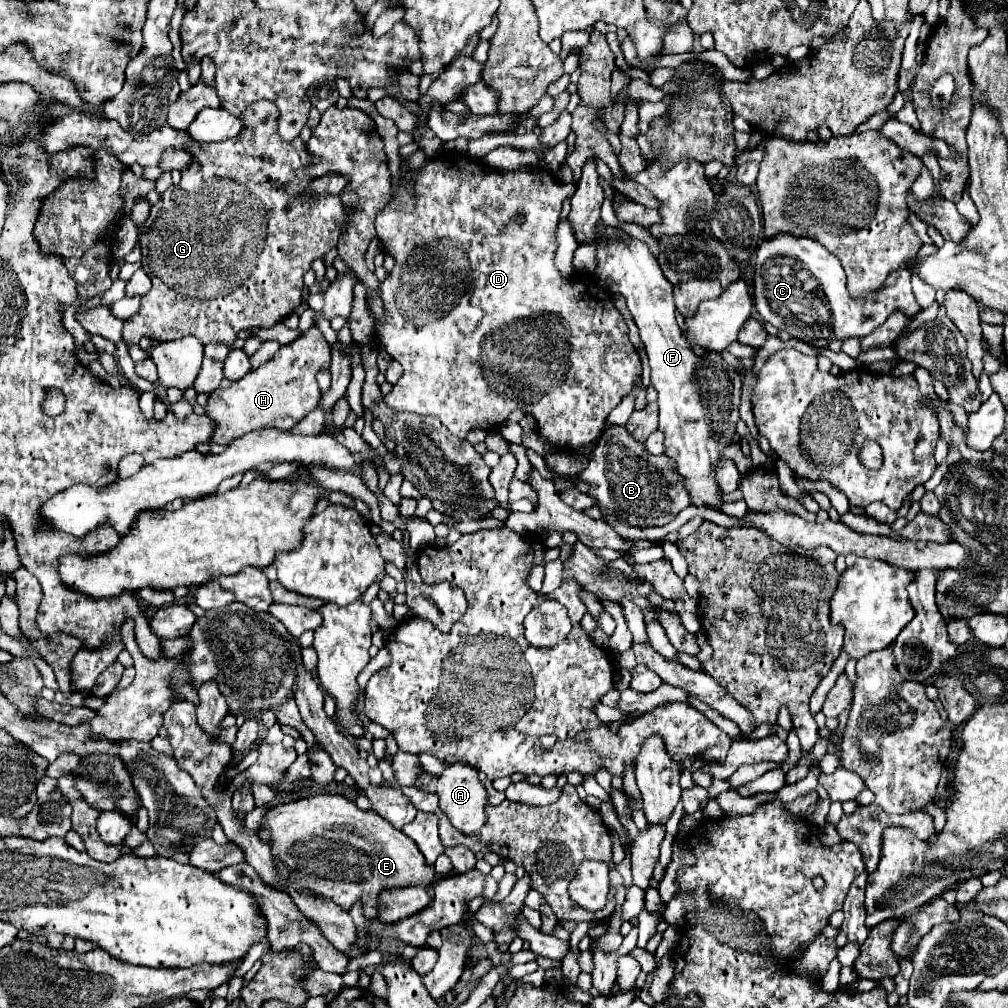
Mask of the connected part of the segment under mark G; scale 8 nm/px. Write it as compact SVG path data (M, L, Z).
M261 100L251 104L241 116L245 118L245 130L237 138L217 144L197 144L189 150L195 156L193 166L185 168L181 182L167 188L151 208L141 252L143 270L149 274L153 286L141 298L141 310L127 320L129 326L125 326L123 334L127 346L139 344L141 336L165 342L189 334L197 336L203 344L225 342L231 346L239 330L279 324L301 304L303 274L311 268L311 262L323 258L327 250L337 246L347 226L351 210L343 206L341 194L307 198L285 190L283 182L293 180L297 170L309 168L313 154L309 154L301 138L291 142L281 140L275 128L277 108Z

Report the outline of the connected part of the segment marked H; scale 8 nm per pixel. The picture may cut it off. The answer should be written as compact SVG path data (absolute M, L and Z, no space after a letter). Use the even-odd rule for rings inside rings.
M317 326L305 330L297 340L283 344L279 352L251 370L241 380L233 382L227 390L215 390L209 398L207 414L217 422L217 434L211 442L227 446L235 438L261 430L265 426L277 426L279 430L291 430L309 412L319 406L321 388L317 384L317 374L331 368L331 346Z

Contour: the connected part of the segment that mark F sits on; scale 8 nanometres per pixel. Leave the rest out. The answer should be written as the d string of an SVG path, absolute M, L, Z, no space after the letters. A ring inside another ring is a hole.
M635 238L615 240L601 244L597 250L597 278L609 292L619 292L627 300L627 308L633 314L635 324L639 326L641 342L647 348L649 366L651 366L651 384L657 390L659 404L659 430L665 434L665 454L675 460L677 472L685 480L685 490L691 496L693 506L705 506L711 510L719 510L723 504L723 492L715 478L715 470L723 458L723 450L733 444L733 436L737 432L735 424L739 422L739 402L741 402L741 378L723 378L723 358L719 352L705 350L697 356L693 346L683 336L677 320L675 320L675 302L673 302L673 286L667 282L657 260L649 252L647 244Z

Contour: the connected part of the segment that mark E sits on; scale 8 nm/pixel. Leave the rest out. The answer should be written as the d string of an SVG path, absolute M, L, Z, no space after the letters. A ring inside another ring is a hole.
M319 794L319 796L305 796L301 800L295 800L295 802L287 802L287 804L279 804L275 806L273 810L269 810L269 814L263 818L261 826L265 826L271 834L271 850L273 850L273 858L277 858L277 864L279 864L279 870L281 870L281 876L289 880L289 886L301 890L301 888L309 888L313 890L313 894L317 896L327 896L331 898L333 902L337 902L341 908L349 910L353 902L357 900L363 900L363 912L367 918L375 918L375 908L377 908L377 894L379 890L383 888L401 888L401 886L427 886L429 882L433 882L435 878L435 870L433 866L425 866L425 858L421 858L421 852L417 850L417 844L405 836L401 830L393 828L383 816L379 816L377 812L373 810L359 810L355 806L355 802L347 800L345 796L337 796L337 794Z

